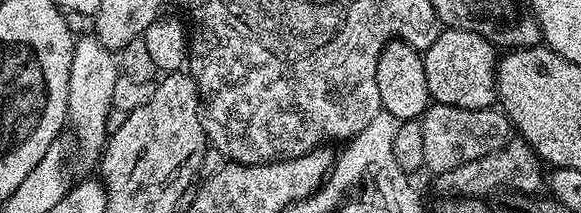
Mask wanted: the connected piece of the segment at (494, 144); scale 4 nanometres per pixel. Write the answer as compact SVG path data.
M432 103L419 122L422 127L424 169L432 175L462 167L462 163L470 163L470 159L482 159L482 155L497 153L510 140L510 122L496 107L467 109Z

